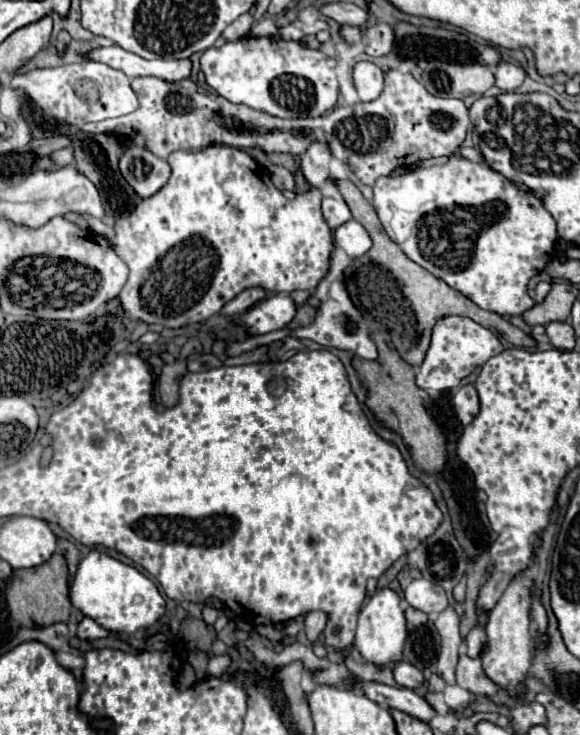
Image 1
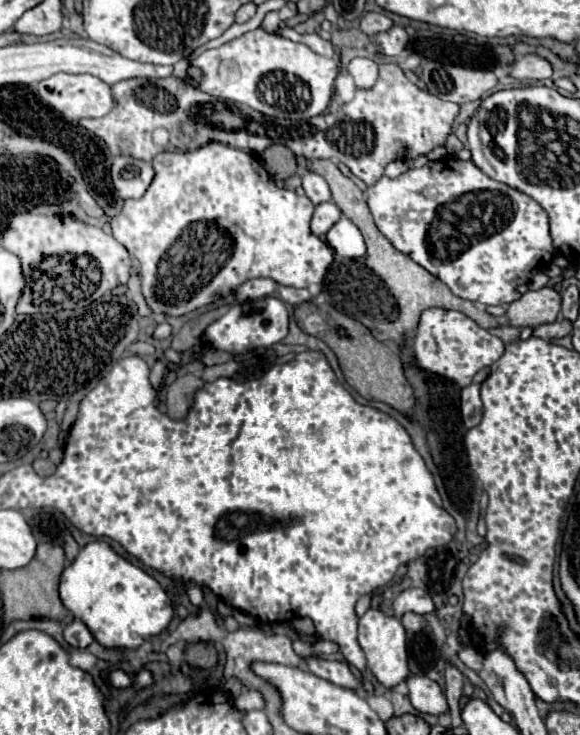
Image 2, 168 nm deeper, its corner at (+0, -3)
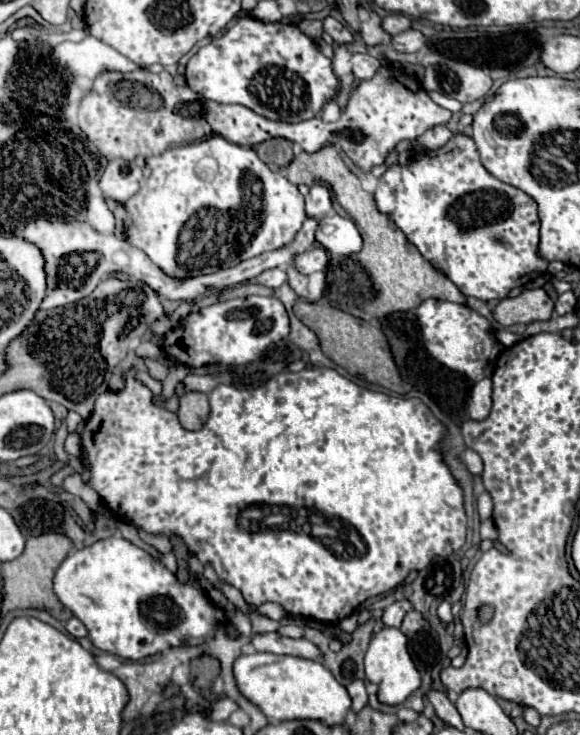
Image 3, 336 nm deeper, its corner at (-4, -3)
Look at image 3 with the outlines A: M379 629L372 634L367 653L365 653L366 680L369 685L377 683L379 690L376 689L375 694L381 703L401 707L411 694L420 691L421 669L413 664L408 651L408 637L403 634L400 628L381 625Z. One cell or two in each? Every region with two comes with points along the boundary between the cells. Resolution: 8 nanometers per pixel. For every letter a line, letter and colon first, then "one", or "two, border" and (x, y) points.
A: one

